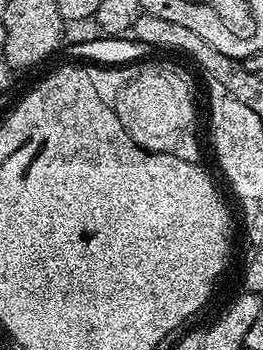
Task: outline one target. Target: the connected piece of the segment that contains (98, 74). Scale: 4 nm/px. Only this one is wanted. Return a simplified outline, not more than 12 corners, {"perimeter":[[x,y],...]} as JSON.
{"perimeter":[[170,62],[89,67],[153,154],[198,162],[198,110]]}

